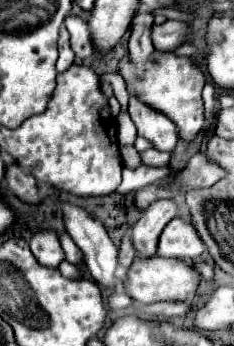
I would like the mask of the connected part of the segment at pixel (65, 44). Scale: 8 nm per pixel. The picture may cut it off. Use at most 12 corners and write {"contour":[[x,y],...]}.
{"contour":[[59,30],[57,72],[65,72],[75,62],[69,34]]}

